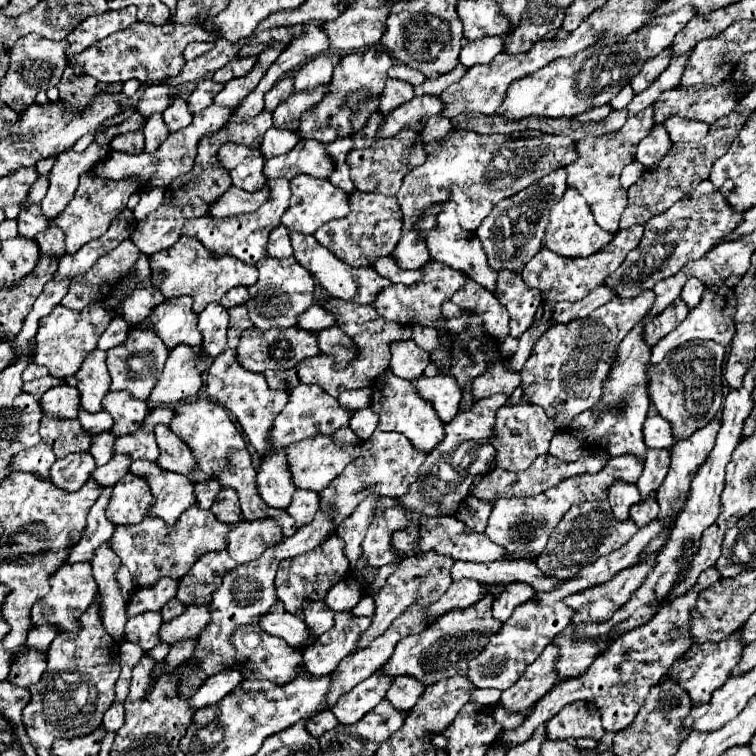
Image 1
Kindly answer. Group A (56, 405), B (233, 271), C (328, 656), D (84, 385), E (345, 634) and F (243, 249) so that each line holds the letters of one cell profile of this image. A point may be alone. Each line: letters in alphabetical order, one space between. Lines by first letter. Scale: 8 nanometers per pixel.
A
B
C E
D
F

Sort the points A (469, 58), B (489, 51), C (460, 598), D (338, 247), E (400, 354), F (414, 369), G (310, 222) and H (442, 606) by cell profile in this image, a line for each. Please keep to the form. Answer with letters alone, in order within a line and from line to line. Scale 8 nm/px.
A B
C H
D
E F
G

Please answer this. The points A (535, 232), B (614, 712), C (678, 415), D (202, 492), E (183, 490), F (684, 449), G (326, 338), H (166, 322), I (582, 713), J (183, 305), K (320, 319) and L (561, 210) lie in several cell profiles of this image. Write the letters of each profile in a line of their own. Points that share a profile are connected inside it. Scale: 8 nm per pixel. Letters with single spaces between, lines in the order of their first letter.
A
B
C
D
E
F
G
H J
I
K
L

